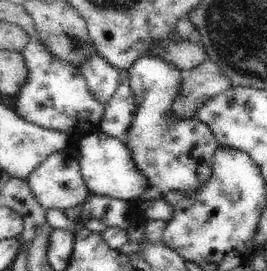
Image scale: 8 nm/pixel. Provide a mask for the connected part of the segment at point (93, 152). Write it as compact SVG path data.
M93 130L85 138L79 138L77 146L79 146L79 170L89 194L131 202L131 200L139 200L141 194L147 190L149 184L141 176L141 170L133 162L121 138L111 138L99 130Z

